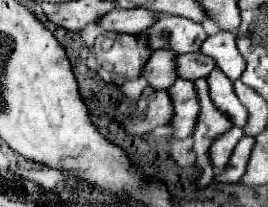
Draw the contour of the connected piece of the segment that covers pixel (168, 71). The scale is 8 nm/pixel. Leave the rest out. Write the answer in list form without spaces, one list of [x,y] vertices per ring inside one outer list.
[[[167,48],[155,50],[147,66],[143,68],[143,78],[147,78],[147,82],[153,88],[169,88],[177,80],[175,58],[177,54],[173,50],[167,50]]]

